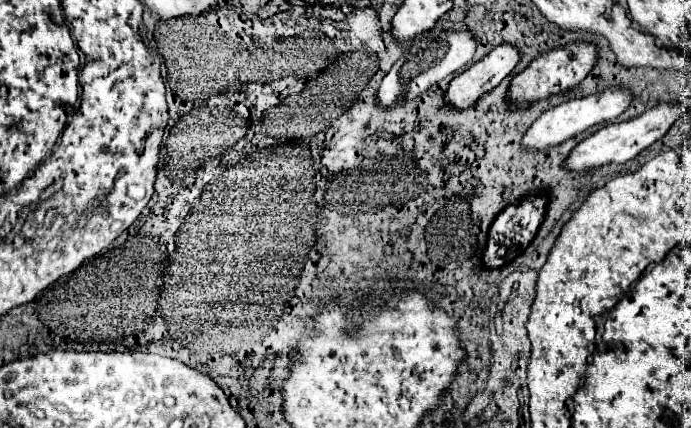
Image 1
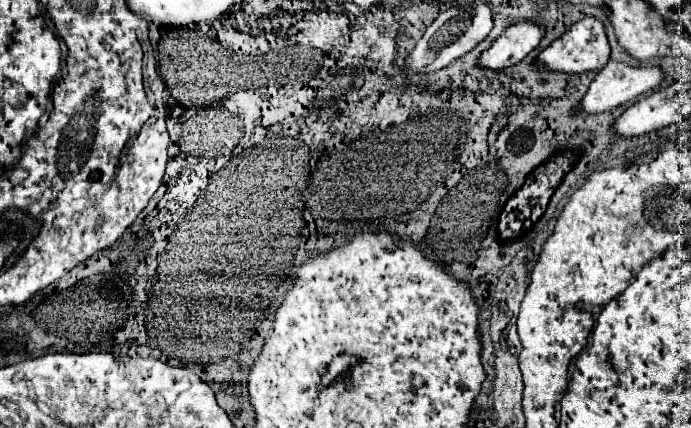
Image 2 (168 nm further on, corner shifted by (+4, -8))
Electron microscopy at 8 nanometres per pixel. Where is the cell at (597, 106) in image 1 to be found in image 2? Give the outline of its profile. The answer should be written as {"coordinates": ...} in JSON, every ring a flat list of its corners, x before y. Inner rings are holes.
{"coordinates":[[610,59,606,63,606,67,602,67,594,81,590,83,588,87,588,93,584,95,582,99,582,109,586,113,604,113,608,109,616,109,620,105,624,105,626,101,632,101,636,99,638,95,650,91,650,89,656,89,660,85,660,81,664,79,664,69,662,67,652,67,652,65,642,65,642,67,632,67,628,63,622,63,622,61,616,61,616,59]]}

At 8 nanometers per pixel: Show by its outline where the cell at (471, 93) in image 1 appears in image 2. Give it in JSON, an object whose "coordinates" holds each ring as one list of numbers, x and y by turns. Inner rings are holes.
{"coordinates":[[520,21,510,25,500,37,494,39,490,49,480,55,484,69,504,69,522,61,532,49,538,47,546,29,536,21]]}

